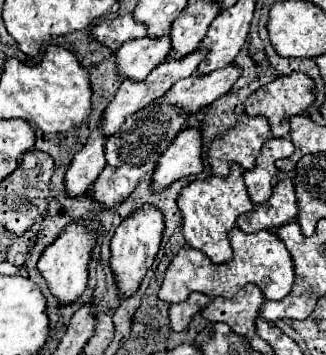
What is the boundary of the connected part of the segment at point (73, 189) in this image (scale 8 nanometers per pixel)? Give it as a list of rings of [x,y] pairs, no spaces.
[[[95,128],[87,144],[75,154],[71,166],[65,172],[65,190],[69,198],[83,196],[101,174],[105,166],[103,146],[105,146],[105,136],[101,136],[101,128]]]

